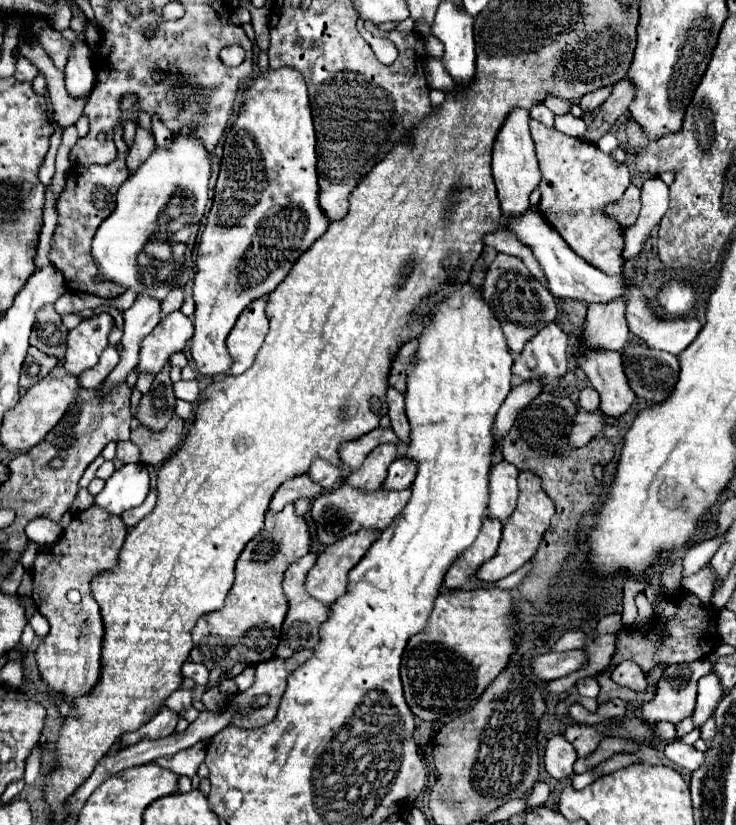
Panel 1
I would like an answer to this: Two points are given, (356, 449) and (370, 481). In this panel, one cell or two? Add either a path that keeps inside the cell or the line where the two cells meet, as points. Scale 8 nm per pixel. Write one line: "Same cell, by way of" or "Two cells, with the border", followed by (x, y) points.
Two cells, with the border (349, 473), (356, 472), (365, 461), (365, 458), (379, 444), (391, 443), (396, 445)

